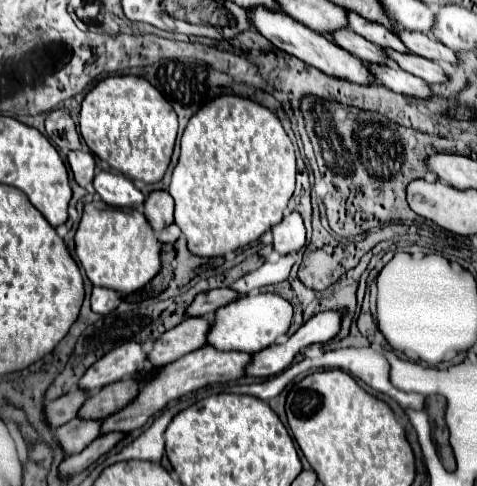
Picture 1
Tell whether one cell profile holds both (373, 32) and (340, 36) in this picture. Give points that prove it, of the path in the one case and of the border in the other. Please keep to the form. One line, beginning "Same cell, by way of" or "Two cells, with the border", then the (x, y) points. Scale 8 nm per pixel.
Two cells, with the border (348, 28), (367, 39), (367, 41), (371, 41), (371, 43), (386, 50)

